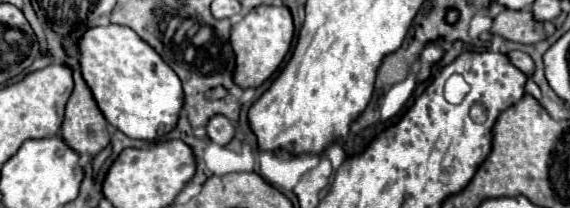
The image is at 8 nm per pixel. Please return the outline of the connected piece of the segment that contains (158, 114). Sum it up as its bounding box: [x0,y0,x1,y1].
[78,24,182,140]

